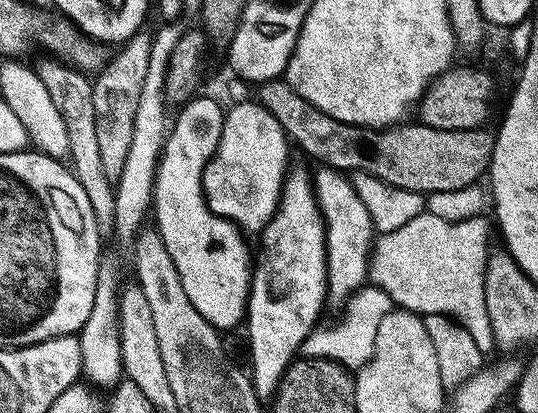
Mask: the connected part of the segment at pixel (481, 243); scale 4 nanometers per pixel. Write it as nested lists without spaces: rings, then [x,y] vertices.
[[[424,210],[417,217],[411,219],[405,226],[400,226],[399,230],[391,230],[390,233],[380,233],[373,241],[373,251],[369,257],[369,274],[368,279],[378,288],[385,291],[391,298],[392,303],[398,309],[405,309],[409,312],[416,312],[422,317],[427,315],[443,315],[450,318],[455,318],[456,322],[461,325],[463,330],[467,331],[471,338],[475,340],[475,345],[484,354],[489,354],[494,351],[491,320],[483,310],[478,310],[479,306],[484,302],[483,277],[485,275],[485,261],[489,259],[491,245],[489,245],[489,228],[491,232],[491,220],[488,215],[480,214],[469,217],[466,220],[459,221],[444,221],[443,218],[437,218],[428,210]]]

